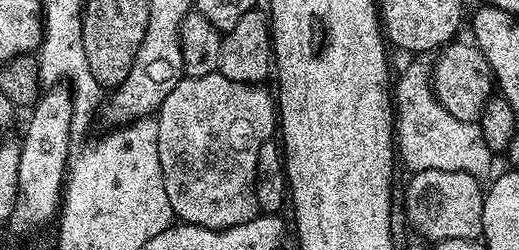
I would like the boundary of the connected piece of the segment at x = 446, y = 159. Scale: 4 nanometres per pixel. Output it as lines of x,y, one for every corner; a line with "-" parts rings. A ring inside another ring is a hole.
426,63
412,64
400,77
394,80
394,144
398,149
401,161
409,164
409,169
421,172
427,168
434,170
450,170
451,172
469,172
470,175
480,178
483,172
491,166
494,153
490,146
486,146
486,138
482,138
479,123
459,120
450,114
438,102
432,92
430,68

